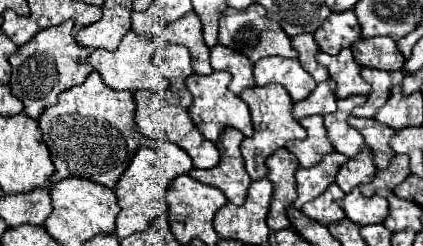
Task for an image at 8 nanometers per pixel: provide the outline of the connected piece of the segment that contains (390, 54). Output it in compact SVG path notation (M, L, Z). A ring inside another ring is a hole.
M373 37L369 41L361 39L357 45L351 47L355 61L361 67L369 69L383 69L383 71L397 71L403 69L405 57L397 49L395 41L389 37Z

